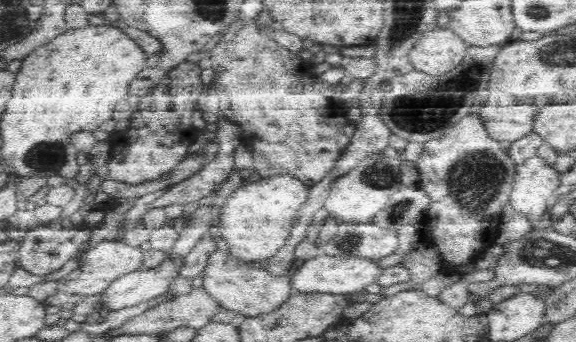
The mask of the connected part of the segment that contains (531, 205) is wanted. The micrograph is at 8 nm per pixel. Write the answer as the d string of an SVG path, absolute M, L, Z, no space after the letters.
M538 156L530 158L515 165L510 205L535 226L545 214L549 197L559 185L559 173L552 166Z

